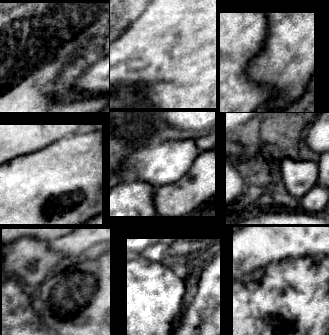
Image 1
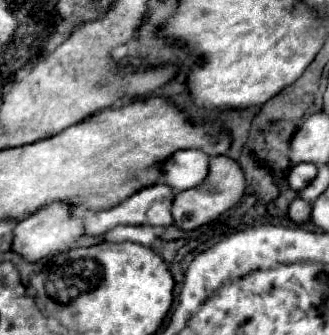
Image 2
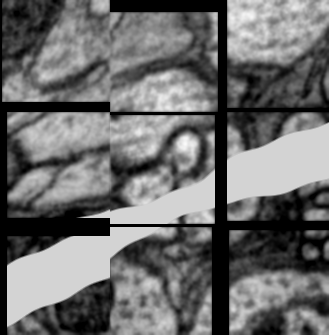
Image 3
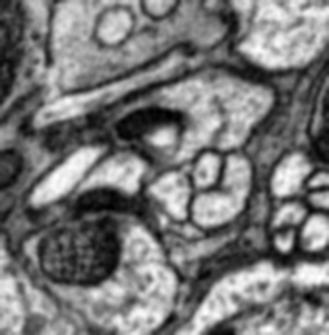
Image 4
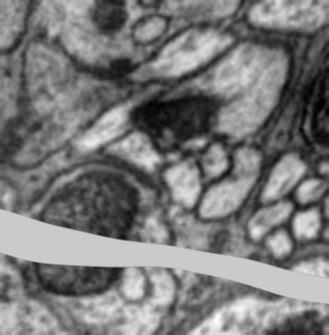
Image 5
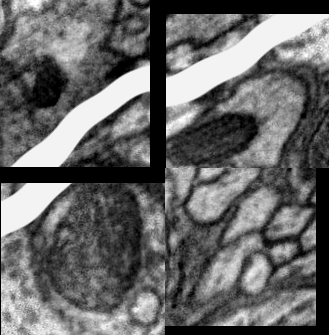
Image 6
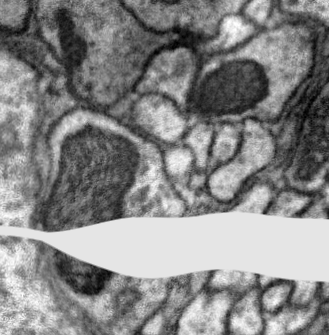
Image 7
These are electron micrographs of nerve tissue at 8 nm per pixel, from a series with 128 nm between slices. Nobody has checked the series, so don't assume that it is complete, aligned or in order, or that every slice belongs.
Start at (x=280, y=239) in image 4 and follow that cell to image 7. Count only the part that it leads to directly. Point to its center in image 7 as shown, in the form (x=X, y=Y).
(x=247, y=321)

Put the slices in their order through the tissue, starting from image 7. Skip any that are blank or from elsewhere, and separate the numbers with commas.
7, 6, 5, 4, 3, 2, 1

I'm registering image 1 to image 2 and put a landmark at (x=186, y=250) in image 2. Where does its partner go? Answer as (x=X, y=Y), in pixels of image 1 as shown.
(x=203, y=265)

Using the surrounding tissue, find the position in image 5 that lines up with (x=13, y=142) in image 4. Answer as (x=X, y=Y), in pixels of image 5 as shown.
(x=15, y=128)

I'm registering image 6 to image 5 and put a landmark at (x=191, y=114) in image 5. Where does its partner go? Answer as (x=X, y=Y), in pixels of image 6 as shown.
(x=199, y=143)

